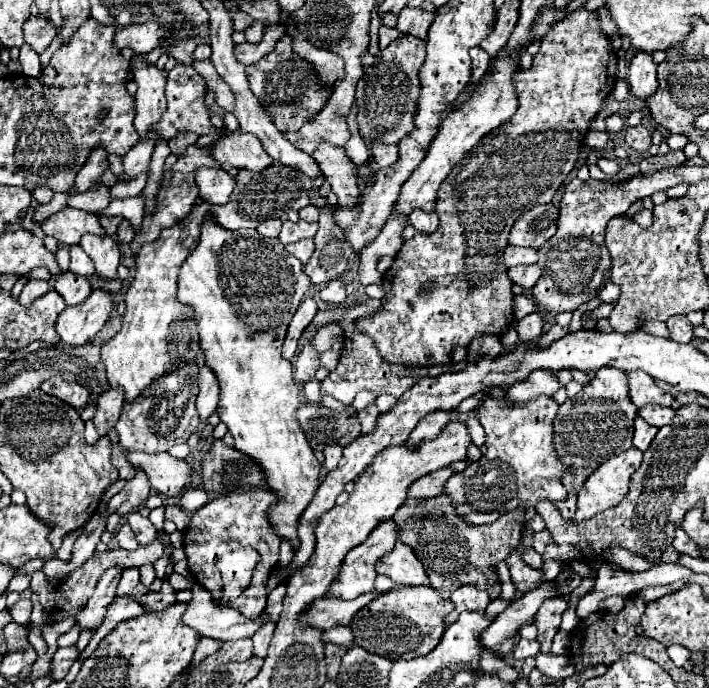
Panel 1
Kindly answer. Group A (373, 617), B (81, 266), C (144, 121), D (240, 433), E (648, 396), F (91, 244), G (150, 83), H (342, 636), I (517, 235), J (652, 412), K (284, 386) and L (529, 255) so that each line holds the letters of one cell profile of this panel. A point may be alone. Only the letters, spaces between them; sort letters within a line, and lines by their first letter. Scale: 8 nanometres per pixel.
A
B
C G
D K
E
F
H
I
J
L

